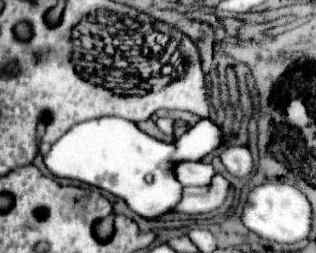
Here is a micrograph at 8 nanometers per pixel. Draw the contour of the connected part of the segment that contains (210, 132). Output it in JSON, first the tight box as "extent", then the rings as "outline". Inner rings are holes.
{"extent":[45,115,221,219],"outline":[[[109,115],[73,125],[57,143],[53,143],[45,157],[45,165],[57,177],[77,179],[99,187],[123,199],[137,215],[155,219],[171,211],[181,197],[181,183],[173,177],[173,165],[177,161],[199,161],[219,145],[221,131],[209,119],[197,121],[177,141],[165,143],[143,133],[133,121]],[[147,173],[153,175],[151,183],[145,183]]]}

